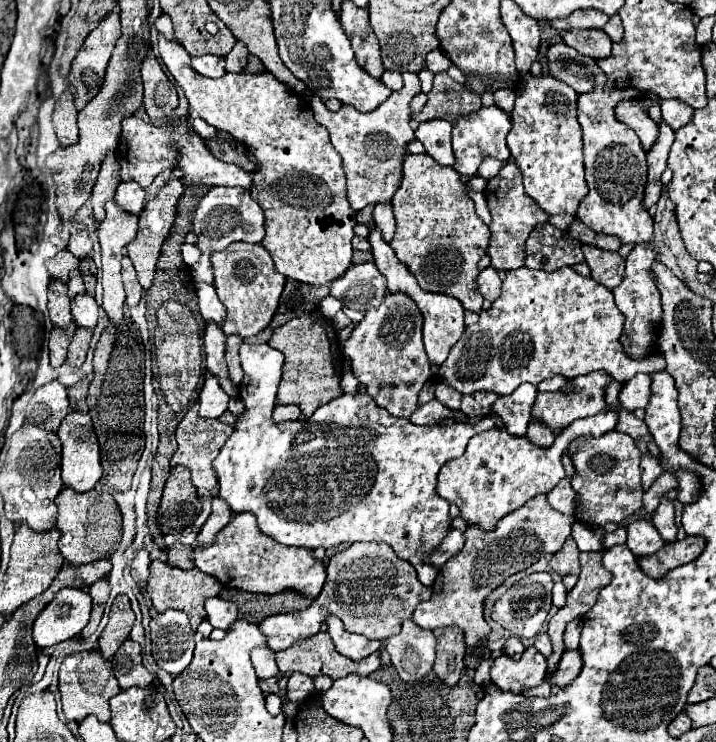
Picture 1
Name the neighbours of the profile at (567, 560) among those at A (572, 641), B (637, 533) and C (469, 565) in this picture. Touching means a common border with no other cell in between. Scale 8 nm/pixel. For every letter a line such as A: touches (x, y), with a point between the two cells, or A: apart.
A: apart
B: apart
C: touches (562, 545)

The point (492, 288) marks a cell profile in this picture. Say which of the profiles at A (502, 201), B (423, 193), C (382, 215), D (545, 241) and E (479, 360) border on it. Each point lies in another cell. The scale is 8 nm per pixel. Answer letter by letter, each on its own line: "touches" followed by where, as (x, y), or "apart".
A: touches (494, 268)
B: touches (476, 285)
C: apart
D: apart
E: touches (499, 291)

